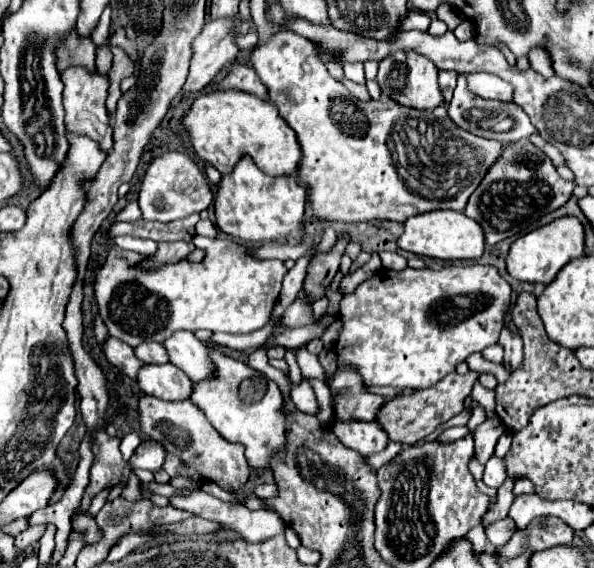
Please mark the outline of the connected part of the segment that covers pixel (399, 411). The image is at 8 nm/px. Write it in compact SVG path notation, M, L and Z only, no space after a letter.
M452 372L452 374L444 376L440 382L432 384L430 388L402 392L400 396L388 398L382 404L382 408L376 414L376 422L388 434L390 440L402 442L402 444L414 444L414 442L426 438L428 434L432 434L440 424L448 422L452 416L456 416L458 412L464 410L464 400L466 400L466 396L470 396L472 384L476 380L478 380L476 372L468 372L464 376Z

